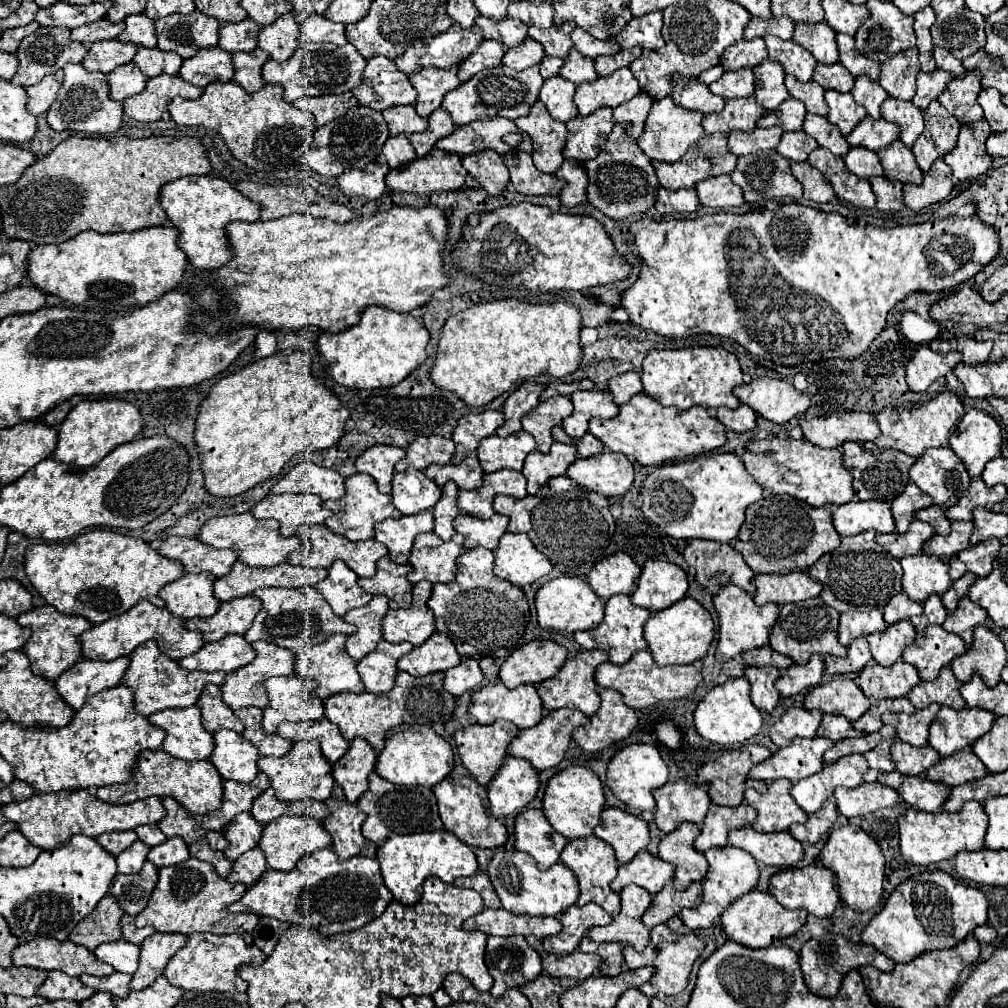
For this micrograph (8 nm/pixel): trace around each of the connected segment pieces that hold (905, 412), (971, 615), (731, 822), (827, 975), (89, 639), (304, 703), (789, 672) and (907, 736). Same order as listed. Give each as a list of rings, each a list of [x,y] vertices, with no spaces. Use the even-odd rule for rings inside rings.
[[[942,391],[930,403],[926,403],[918,409],[886,407],[876,415],[876,421],[880,425],[882,435],[876,441],[866,443],[866,449],[868,451],[898,449],[898,451],[910,453],[912,457],[920,457],[920,453],[924,453],[930,447],[946,447],[950,433],[954,433],[954,429],[958,427],[958,421],[962,417],[964,417],[964,407],[962,407],[962,403],[954,391]]]
[[[962,597],[962,601],[958,603],[958,609],[948,615],[948,619],[944,621],[942,627],[948,633],[954,633],[954,635],[962,637],[964,643],[970,645],[972,643],[972,635],[974,635],[974,627],[984,623],[986,617],[988,617],[988,613],[982,607],[978,607],[968,597]]]
[[[742,803],[738,807],[720,807],[710,805],[706,821],[702,823],[702,831],[694,841],[694,847],[700,853],[706,853],[712,847],[726,847],[728,845],[728,831],[750,827],[756,817],[756,809]]]
[[[826,933],[818,939],[810,939],[802,945],[802,951],[800,951],[800,965],[802,965],[802,971],[804,971],[804,981],[808,985],[808,989],[814,993],[814,995],[820,995],[820,997],[834,997],[838,991],[840,991],[840,985],[842,985],[842,979],[846,977],[848,971],[852,969],[860,969],[864,965],[874,965],[882,971],[890,971],[894,969],[894,961],[890,961],[890,957],[878,953],[874,947],[870,945],[860,945],[860,943],[850,943],[848,939],[844,939],[842,935],[832,935],[832,933]]]
[[[138,601],[138,605],[134,605],[130,611],[118,617],[112,617],[110,621],[104,621],[102,625],[94,625],[90,631],[86,631],[80,637],[82,653],[84,657],[94,659],[94,661],[112,661],[122,655],[130,655],[138,645],[146,643],[148,639],[156,639],[158,649],[170,659],[178,661],[180,657],[196,653],[204,645],[202,633],[186,629],[184,623],[186,621],[182,621],[182,617],[170,615],[166,607],[156,607],[150,601]]]
[[[270,677],[266,689],[270,699],[262,719],[266,733],[276,733],[282,721],[314,721],[324,717],[324,703],[314,695],[312,683],[304,677]]]
[[[812,655],[806,665],[792,665],[786,671],[782,671],[776,689],[780,691],[782,697],[794,697],[820,685],[822,677],[824,677],[824,661],[820,655]]]
[[[932,703],[926,709],[916,711],[914,715],[884,713],[882,721],[884,721],[884,725],[892,725],[904,743],[914,745],[914,747],[924,747],[924,745],[928,745],[928,729],[930,729],[938,709],[940,709],[940,705]]]

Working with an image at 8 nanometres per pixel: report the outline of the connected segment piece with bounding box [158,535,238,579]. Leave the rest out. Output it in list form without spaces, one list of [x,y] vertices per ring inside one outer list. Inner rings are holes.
[[[168,537],[162,547],[158,549],[160,555],[178,559],[186,573],[200,573],[200,571],[210,571],[218,579],[226,573],[230,573],[234,561],[238,559],[234,549],[214,549],[204,545],[198,539],[188,539],[188,537]]]

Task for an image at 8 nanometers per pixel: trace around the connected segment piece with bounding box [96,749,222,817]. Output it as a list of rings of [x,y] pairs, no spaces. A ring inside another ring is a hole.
[[[142,751],[134,777],[122,785],[106,785],[100,787],[96,797],[106,803],[134,803],[138,799],[146,799],[150,795],[156,797],[174,797],[182,803],[192,815],[202,817],[222,803],[222,777],[208,761],[182,761],[166,751]]]

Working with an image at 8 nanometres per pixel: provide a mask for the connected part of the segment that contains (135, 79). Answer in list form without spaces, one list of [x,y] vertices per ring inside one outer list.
[[[126,63],[124,67],[118,67],[108,75],[108,85],[110,85],[110,99],[122,101],[134,93],[140,93],[146,85],[146,77],[138,67]]]

